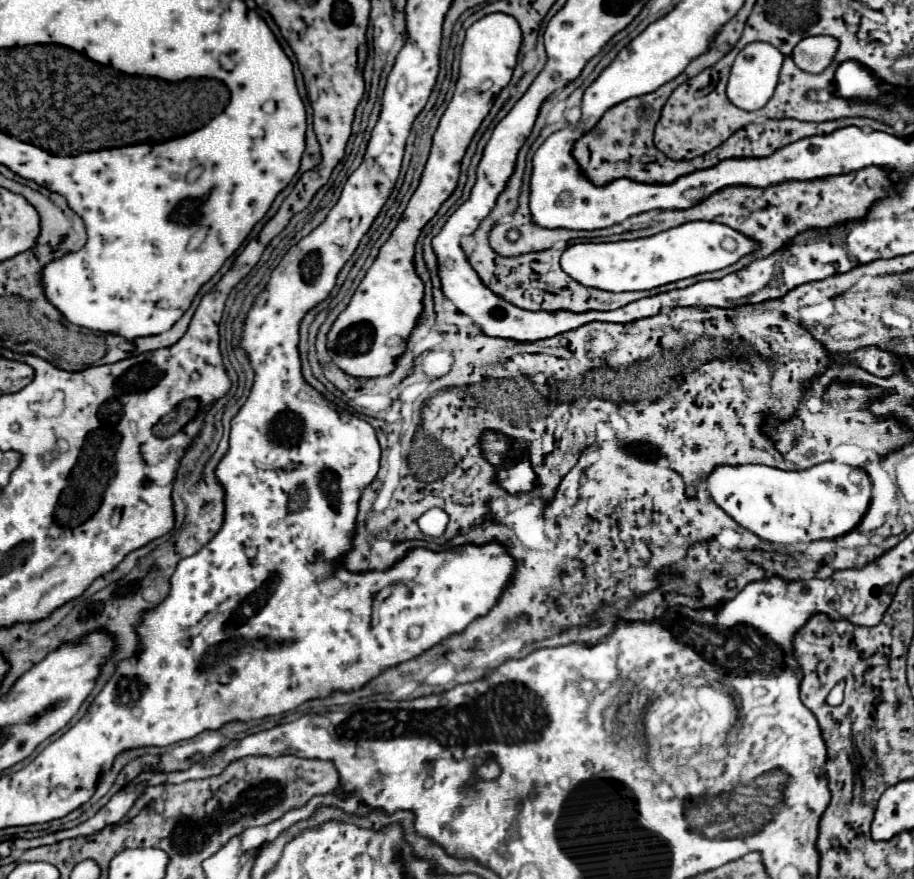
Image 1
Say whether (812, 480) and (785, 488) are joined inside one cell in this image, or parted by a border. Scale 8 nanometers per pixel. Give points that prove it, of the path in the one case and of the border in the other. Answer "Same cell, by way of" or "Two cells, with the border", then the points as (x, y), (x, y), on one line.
Same cell, by way of (799, 486)

